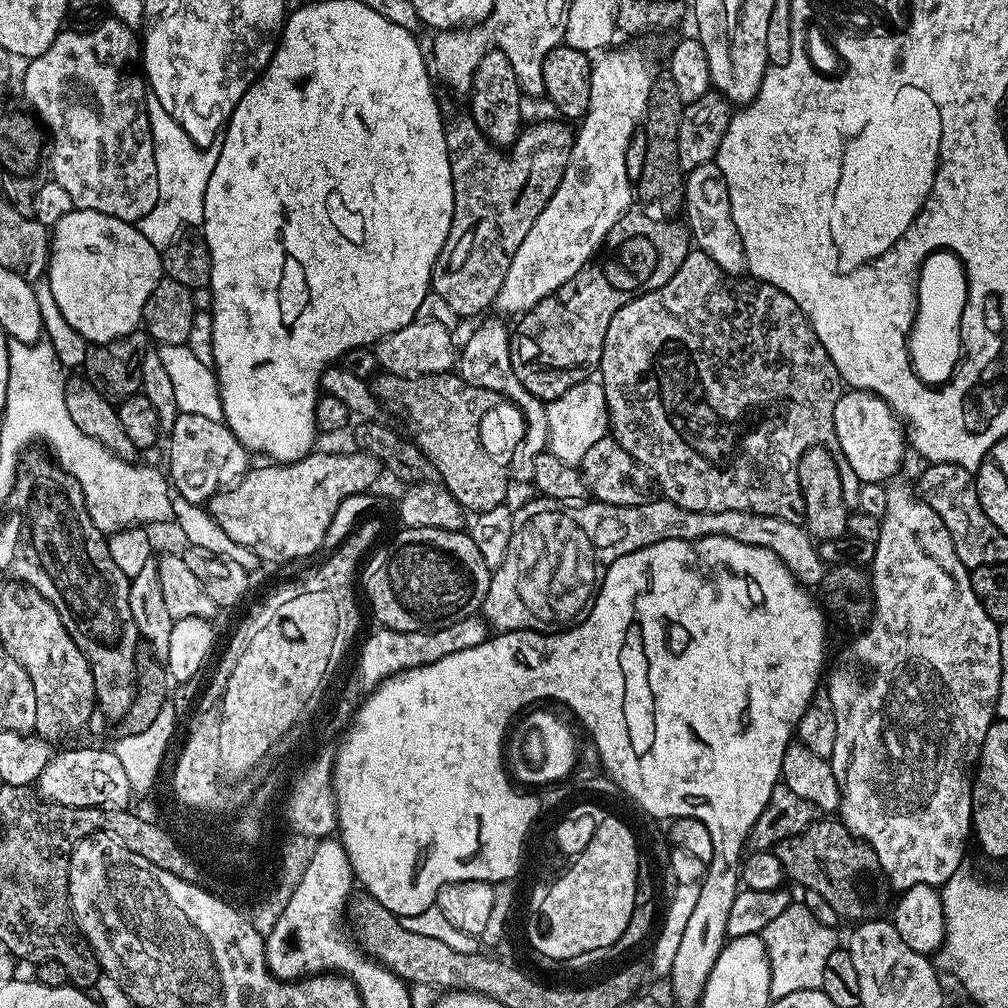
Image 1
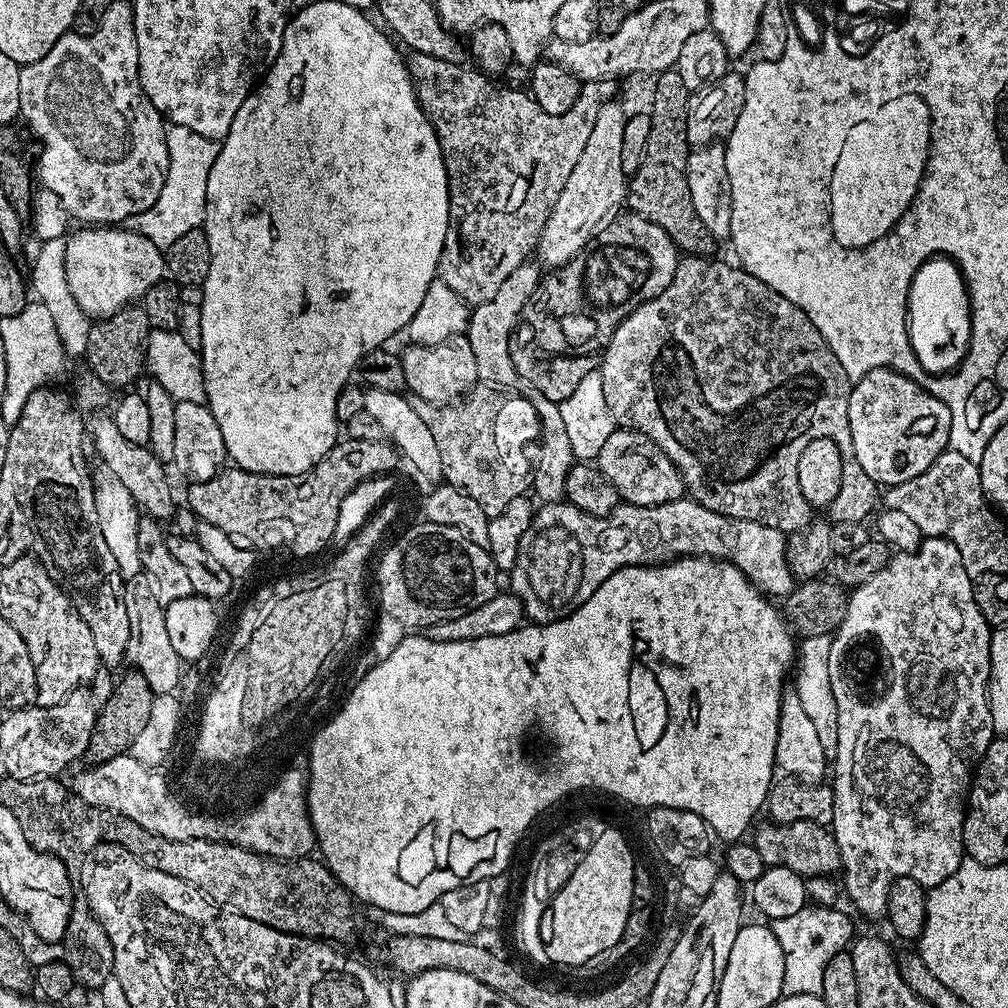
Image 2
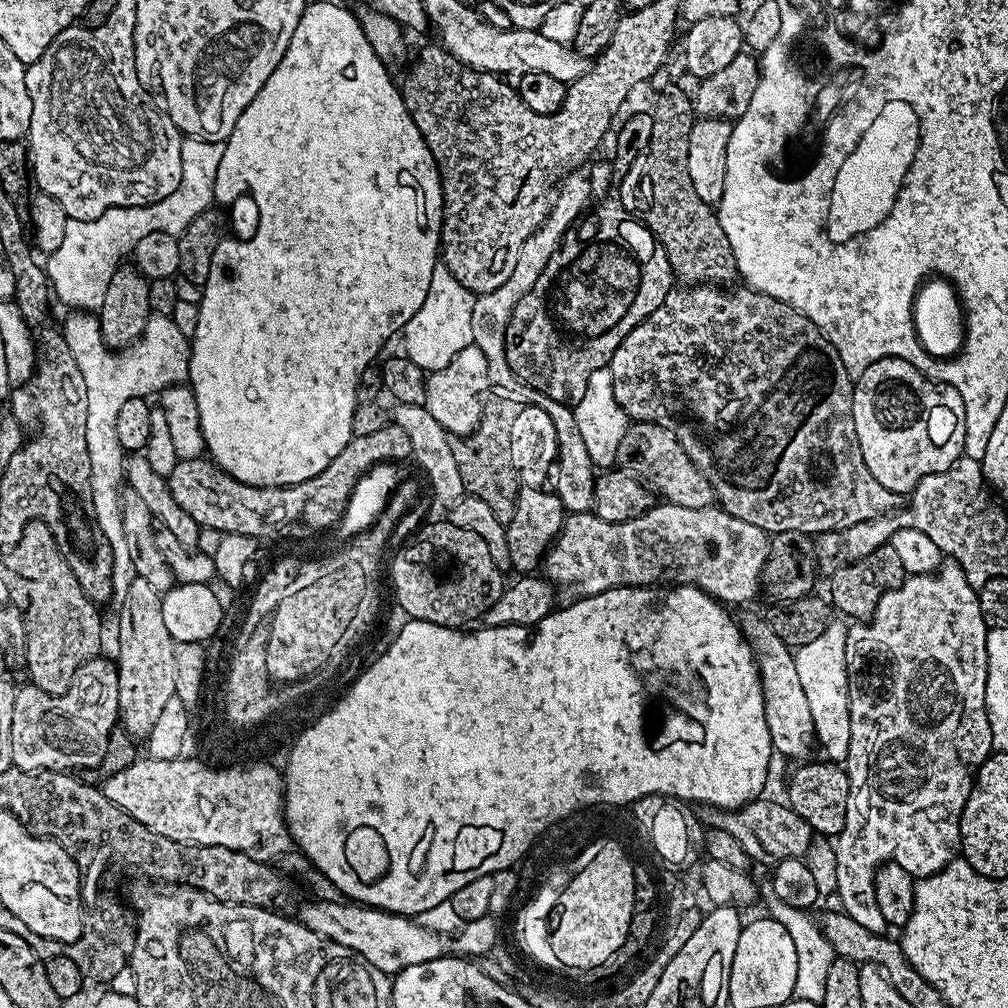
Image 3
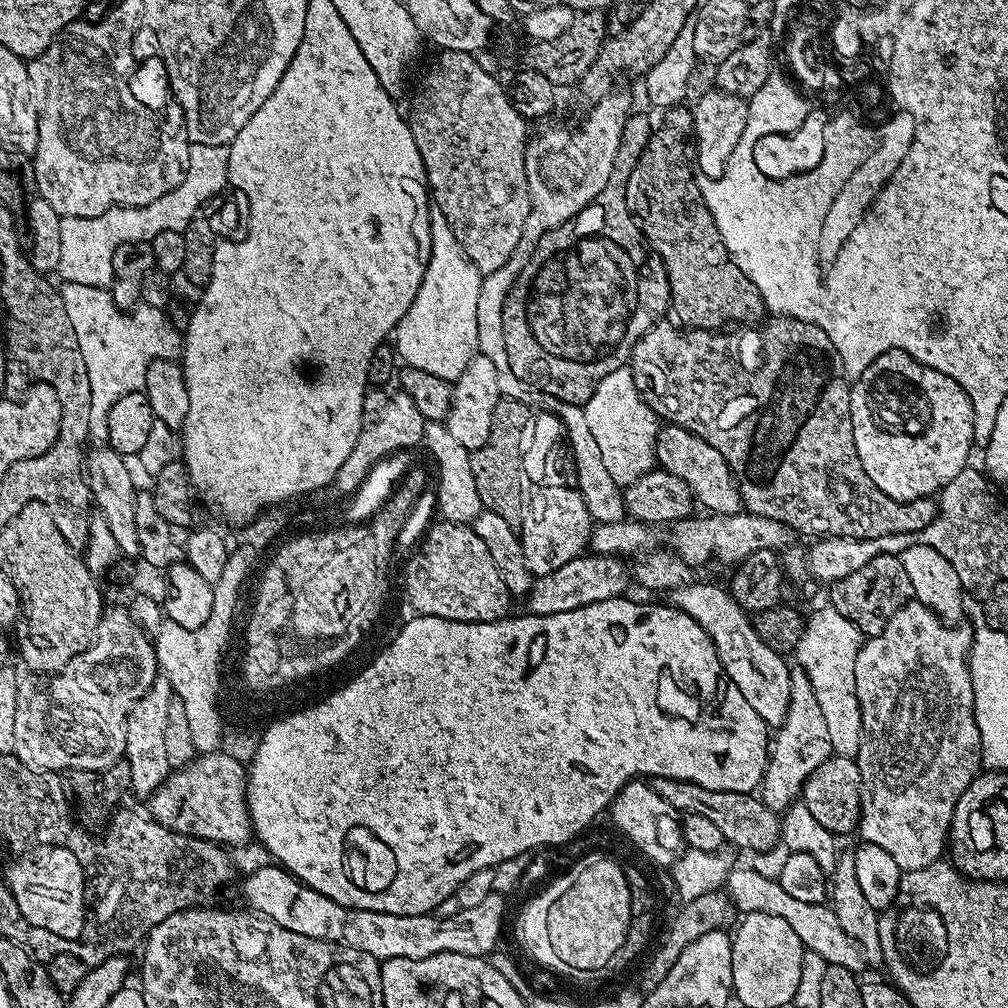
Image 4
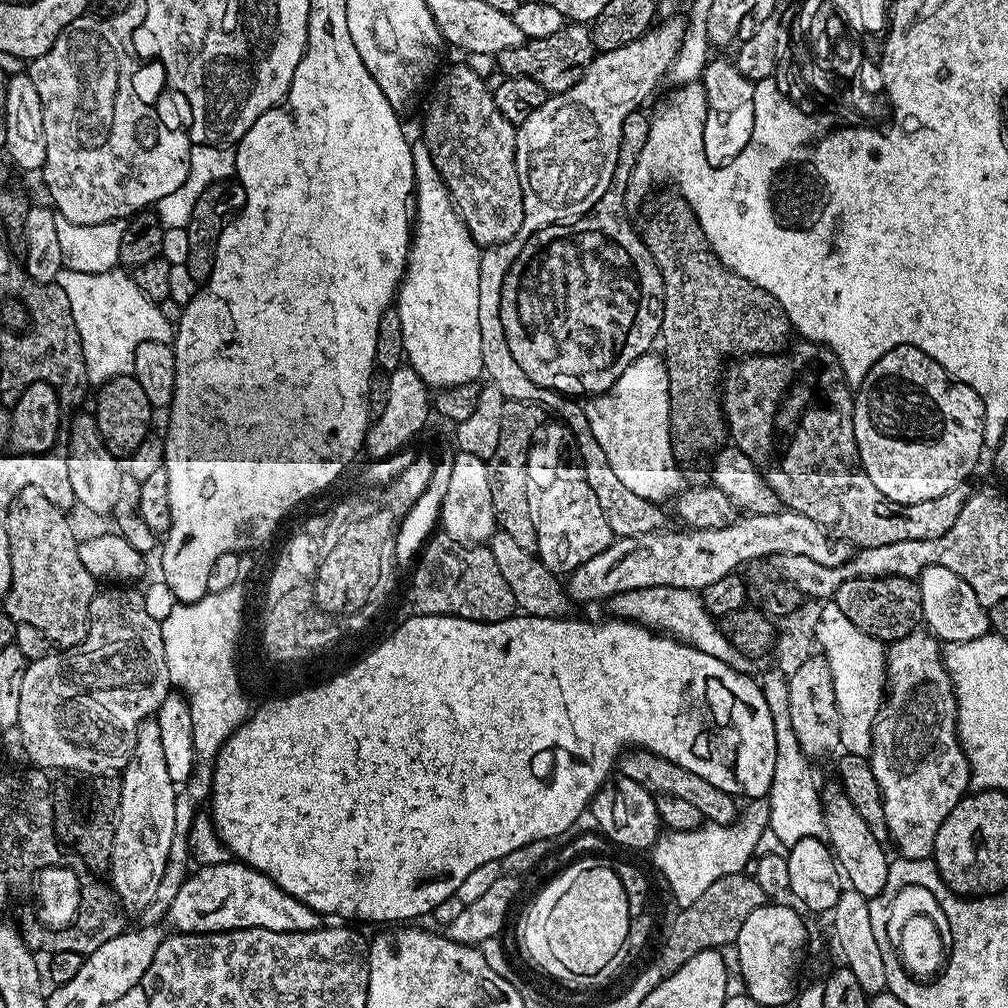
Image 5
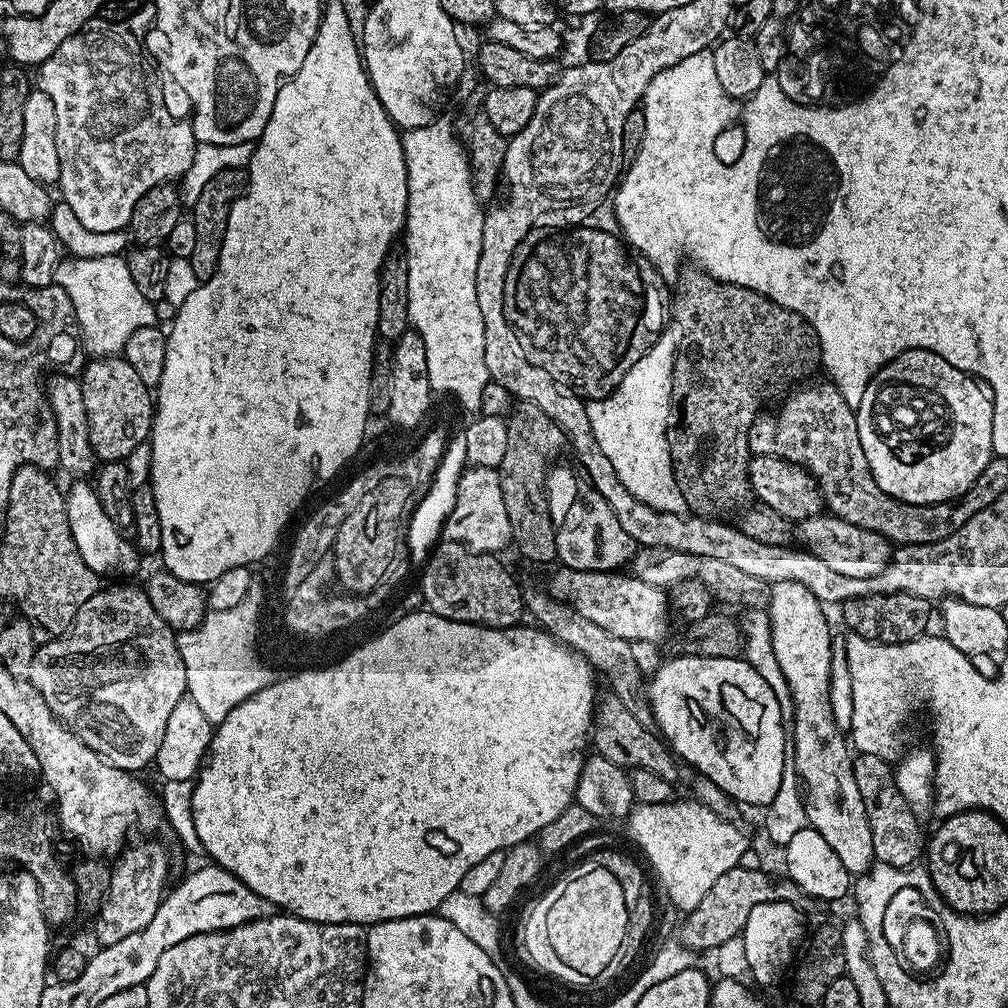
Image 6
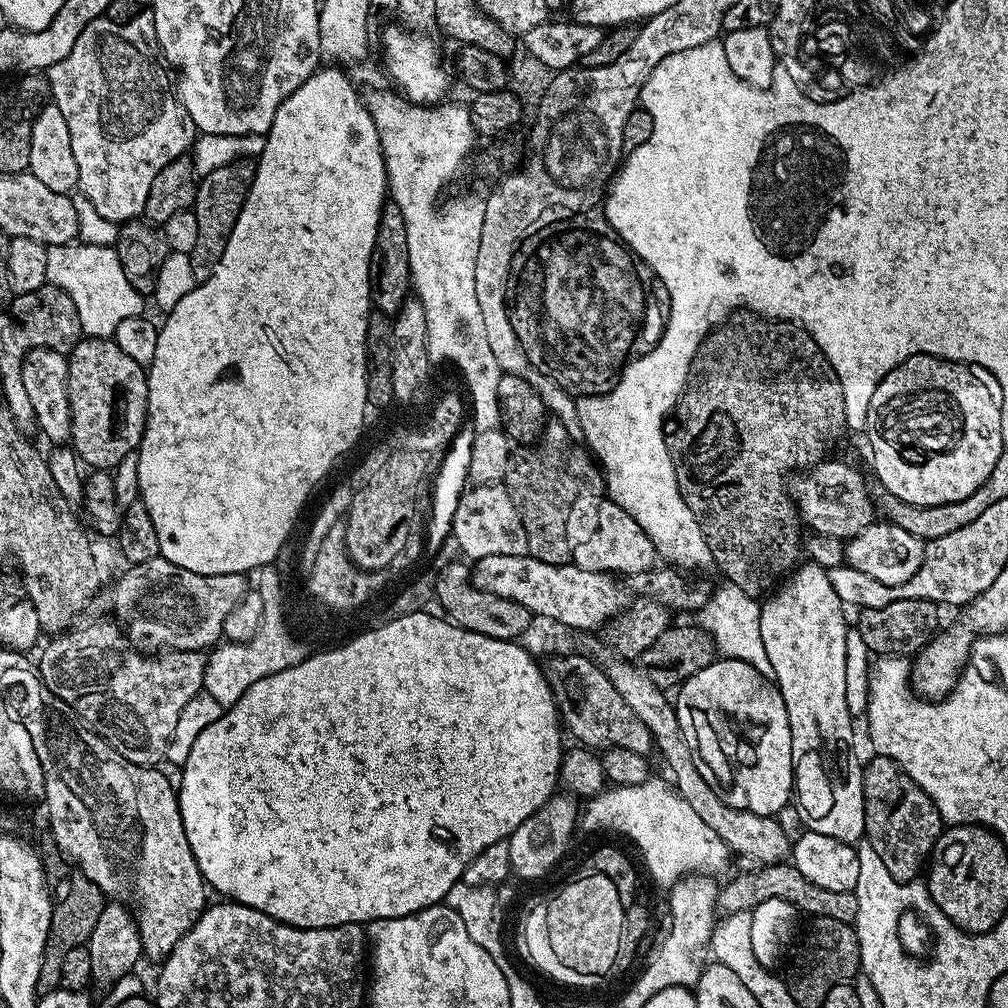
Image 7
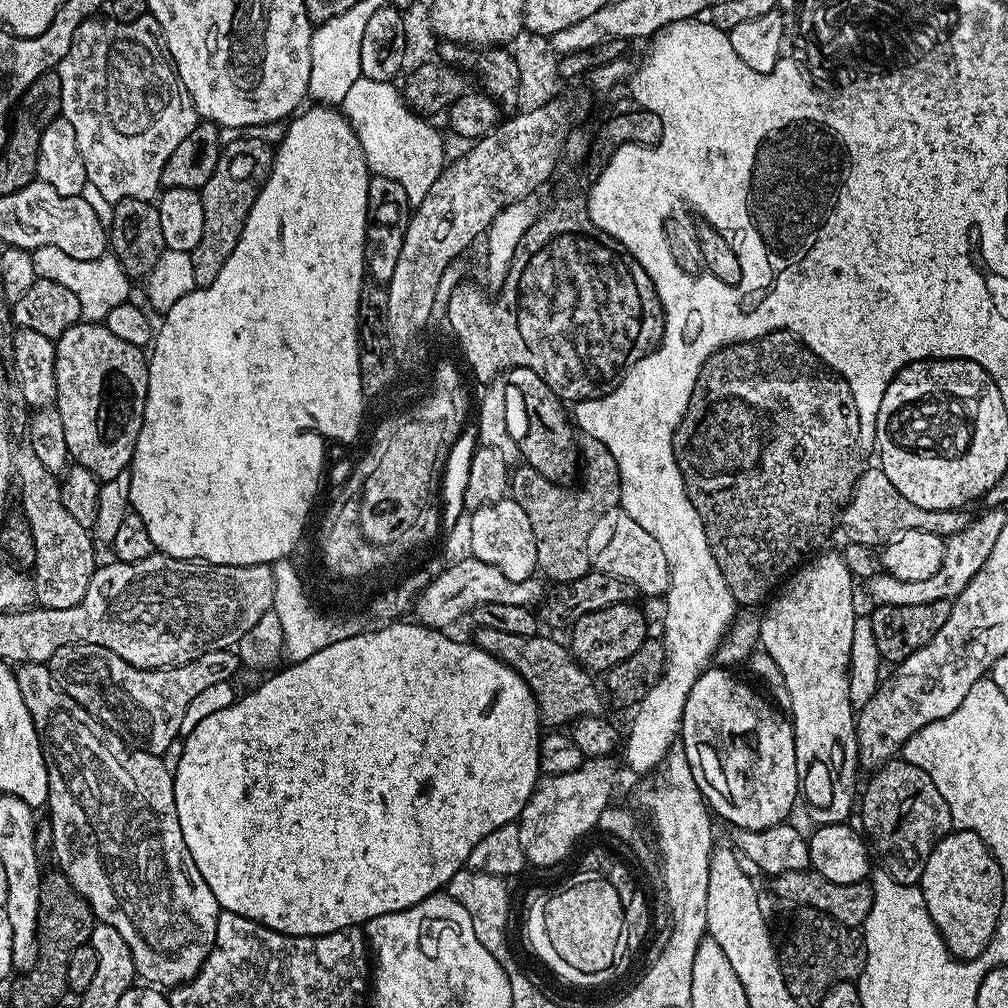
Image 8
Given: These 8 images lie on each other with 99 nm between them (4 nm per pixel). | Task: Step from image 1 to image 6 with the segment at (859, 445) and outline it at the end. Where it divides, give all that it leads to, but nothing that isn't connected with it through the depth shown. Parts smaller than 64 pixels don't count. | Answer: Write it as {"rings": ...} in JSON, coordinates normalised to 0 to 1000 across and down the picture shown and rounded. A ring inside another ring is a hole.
{"rings":[[[901,345],[875,363],[859,383],[859,391],[855,391],[853,402],[847,408],[851,435],[867,470],[867,478],[889,496],[904,500],[938,500],[962,486],[970,470],[974,470],[986,454],[984,438],[988,403],[979,384],[923,347]]]}

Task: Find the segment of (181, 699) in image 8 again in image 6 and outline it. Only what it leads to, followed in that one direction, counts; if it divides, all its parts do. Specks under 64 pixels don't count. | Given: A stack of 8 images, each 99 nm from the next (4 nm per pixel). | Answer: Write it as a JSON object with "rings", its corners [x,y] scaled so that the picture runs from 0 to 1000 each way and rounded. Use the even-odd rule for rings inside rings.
{"rings":[[[100,582],[98,587],[92,589],[85,597],[81,597],[81,605],[77,605],[70,623],[63,630],[48,633],[45,636],[45,639],[43,636],[37,642],[27,674],[32,682],[38,685],[38,688],[42,688],[46,700],[51,706],[56,707],[56,711],[63,717],[63,721],[69,723],[77,732],[81,732],[81,736],[85,736],[85,740],[89,740],[93,745],[99,747],[100,750],[106,752],[113,761],[122,762],[123,765],[132,768],[138,767],[140,765],[138,762],[143,762],[146,758],[148,761],[154,755],[157,742],[161,740],[161,732],[165,729],[165,716],[169,716],[169,707],[173,704],[173,700],[177,700],[179,693],[186,688],[187,678],[185,677],[185,661],[181,657],[176,628],[155,608],[147,593],[146,586],[142,582]]]}

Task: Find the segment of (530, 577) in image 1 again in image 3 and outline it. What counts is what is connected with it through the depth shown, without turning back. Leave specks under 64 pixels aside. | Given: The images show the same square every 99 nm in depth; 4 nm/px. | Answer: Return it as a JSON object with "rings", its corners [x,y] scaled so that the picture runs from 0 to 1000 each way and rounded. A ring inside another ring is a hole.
{"rings":[[[655,498],[641,510],[612,520],[601,518],[587,508],[568,508],[556,523],[556,529],[552,531],[547,544],[541,548],[538,567],[560,597],[620,581],[642,583],[688,579],[719,600],[727,601],[748,594],[750,587],[752,591],[755,586],[754,570],[762,553],[763,539],[763,529],[752,522],[744,522],[744,518],[736,518],[736,514],[728,514],[728,510],[719,508],[713,502],[686,504]]]}

